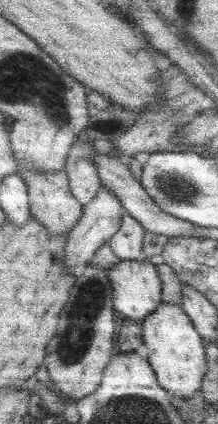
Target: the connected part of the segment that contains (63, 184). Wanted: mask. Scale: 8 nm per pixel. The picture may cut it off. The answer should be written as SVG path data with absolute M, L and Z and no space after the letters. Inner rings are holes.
M64 170L52 172L52 174L34 174L34 172L22 172L22 180L28 188L28 204L30 204L30 214L32 218L46 228L46 232L54 236L66 236L74 224L80 220L82 214L82 204L78 204L68 188Z

